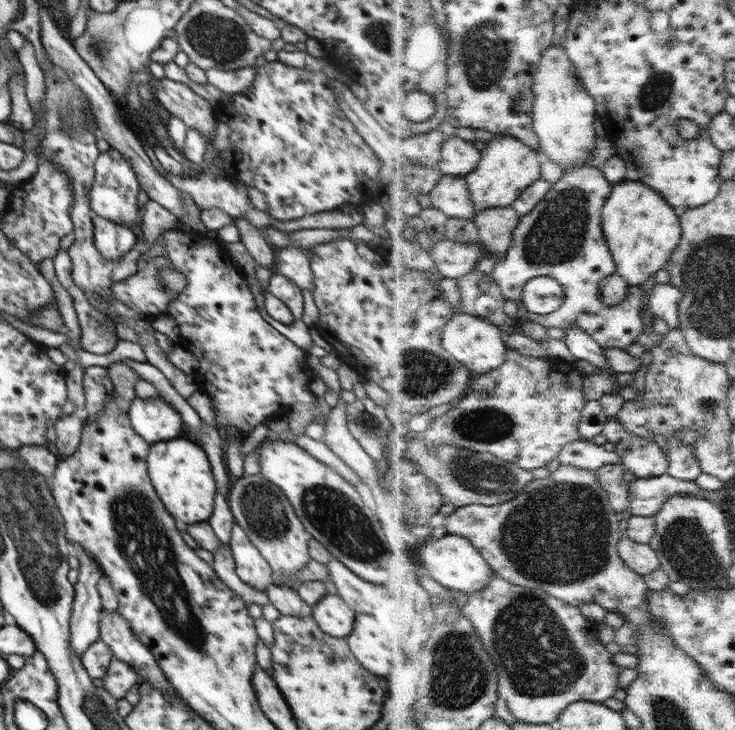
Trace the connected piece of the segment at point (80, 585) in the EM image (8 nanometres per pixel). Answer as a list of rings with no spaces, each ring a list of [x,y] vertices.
[[[73,542],[68,543],[70,546],[70,553],[76,556],[80,562],[80,573],[78,574],[78,580],[74,584],[75,597],[73,600],[72,614],[70,616],[70,645],[74,649],[76,655],[82,656],[84,651],[88,650],[88,647],[92,643],[100,640],[99,624],[102,617],[102,600],[96,584],[98,580],[105,576],[98,559],[92,555],[92,551],[88,551],[84,546],[80,544],[74,544]]]

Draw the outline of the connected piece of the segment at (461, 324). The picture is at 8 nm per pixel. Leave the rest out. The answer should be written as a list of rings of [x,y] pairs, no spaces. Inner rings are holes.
[[[457,313],[448,323],[443,336],[443,345],[464,365],[472,369],[472,373],[483,375],[506,364],[509,346],[506,337],[502,336],[500,325],[470,313]]]

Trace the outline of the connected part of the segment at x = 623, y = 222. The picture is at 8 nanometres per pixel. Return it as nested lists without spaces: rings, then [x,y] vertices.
[[[626,178],[615,185],[603,211],[603,223],[617,272],[632,286],[644,284],[667,267],[683,240],[683,222],[675,207],[659,190],[640,180]]]

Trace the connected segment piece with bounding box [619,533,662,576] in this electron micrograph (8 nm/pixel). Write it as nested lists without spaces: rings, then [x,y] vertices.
[[[627,533],[619,545],[619,552],[624,560],[636,572],[644,576],[650,575],[662,568],[659,553],[651,544],[637,542],[630,538]]]

